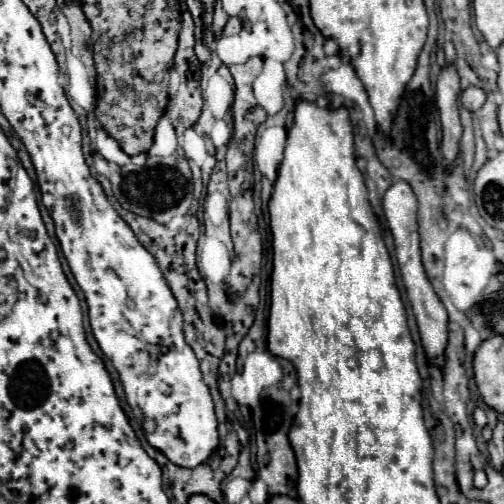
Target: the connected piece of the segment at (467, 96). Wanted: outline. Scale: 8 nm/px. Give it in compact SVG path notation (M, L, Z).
M468 87L468 89L464 89L464 91L460 93L460 101L462 101L462 105L464 105L468 111L476 113L476 111L484 105L486 93L484 93L482 89L478 89L478 87Z

